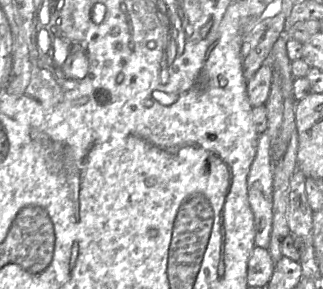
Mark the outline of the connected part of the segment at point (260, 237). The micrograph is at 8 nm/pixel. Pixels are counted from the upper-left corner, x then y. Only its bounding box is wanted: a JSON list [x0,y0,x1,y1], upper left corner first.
[248,134,273,248]

